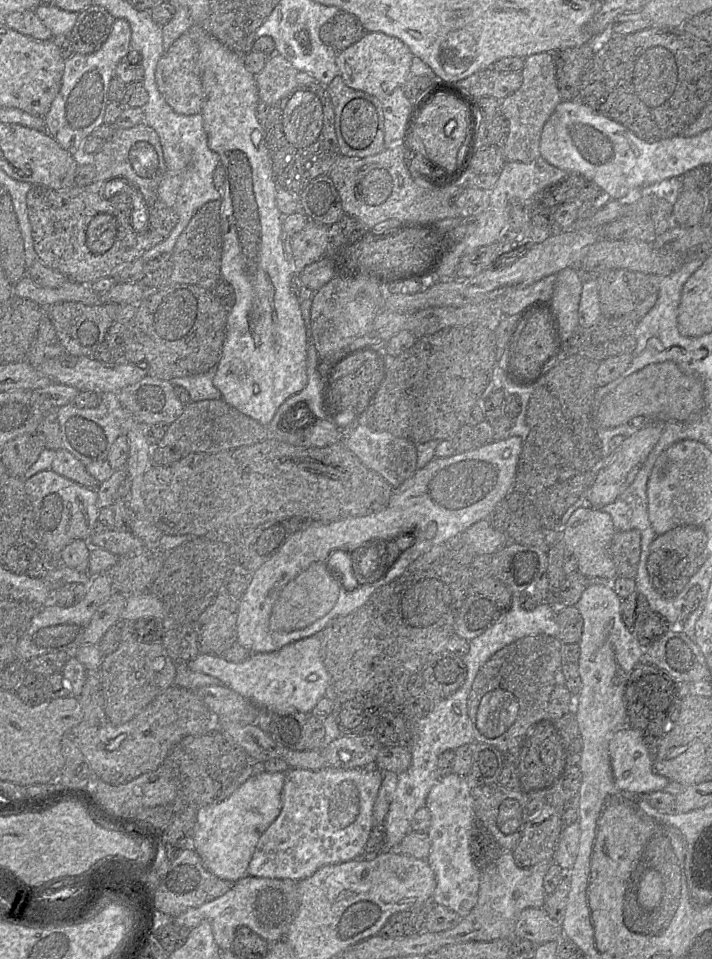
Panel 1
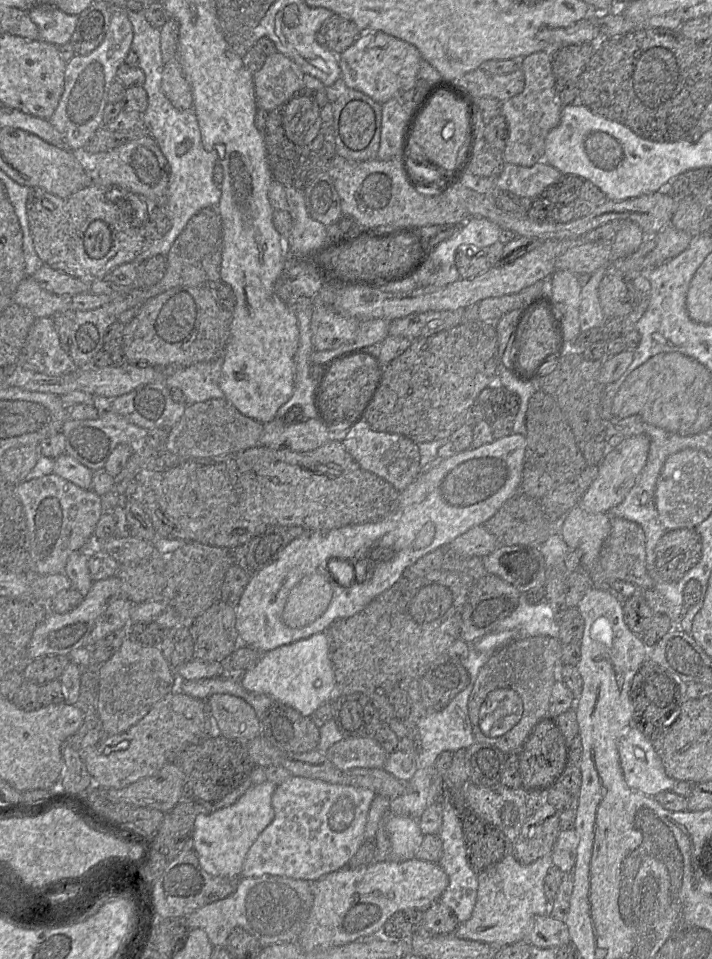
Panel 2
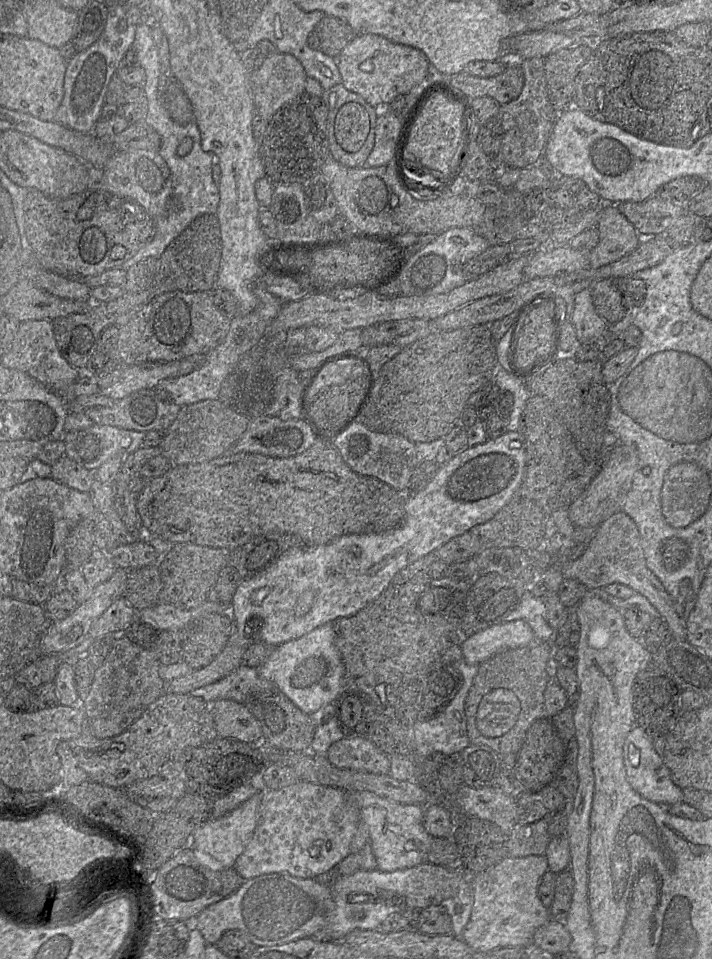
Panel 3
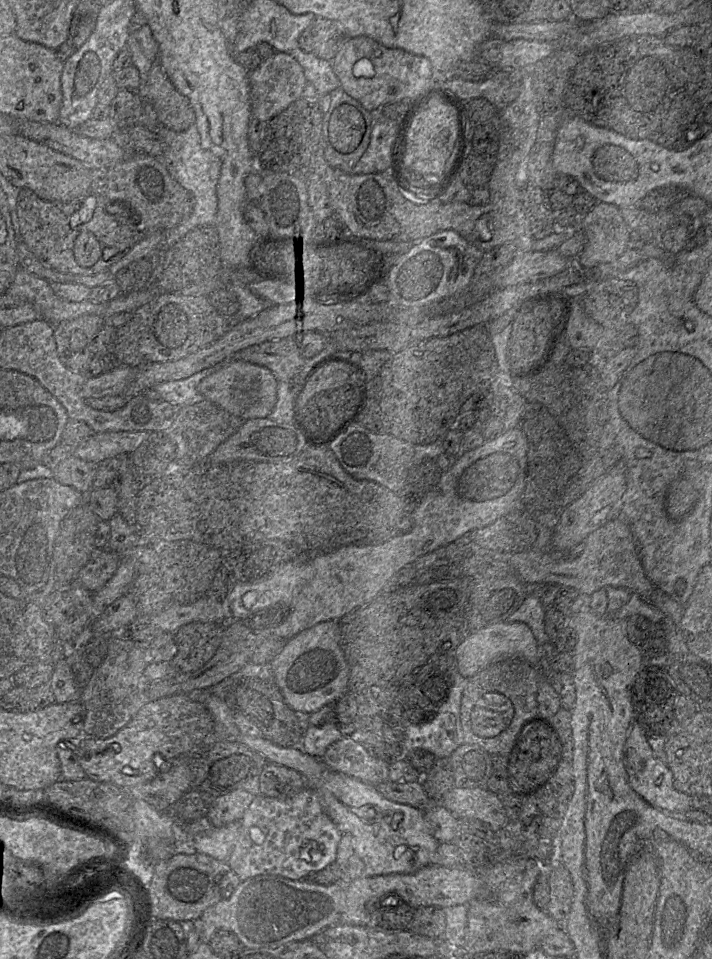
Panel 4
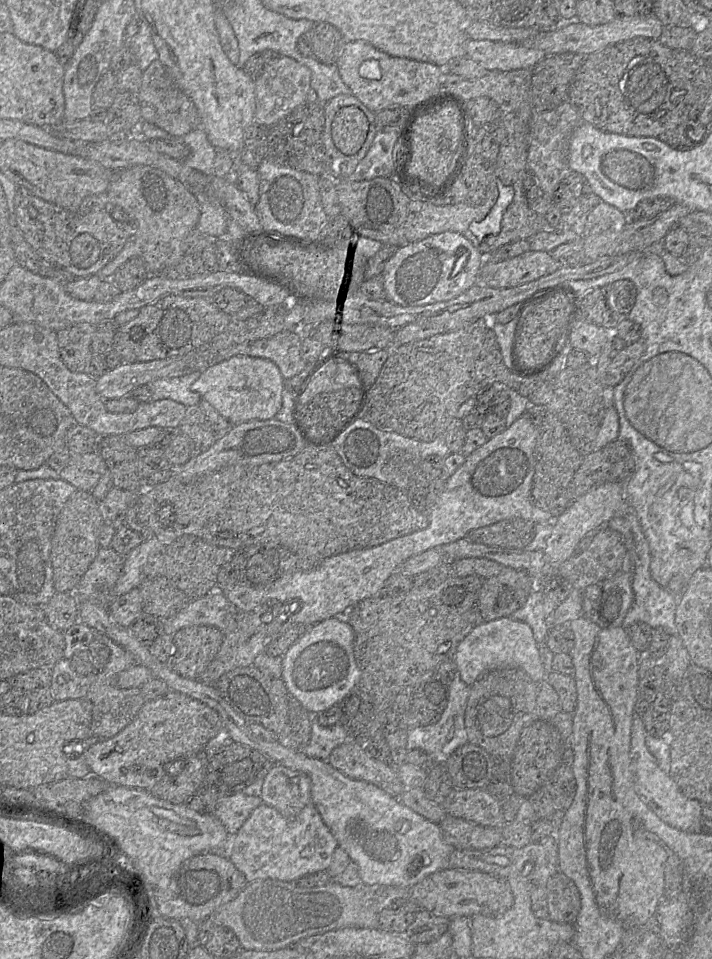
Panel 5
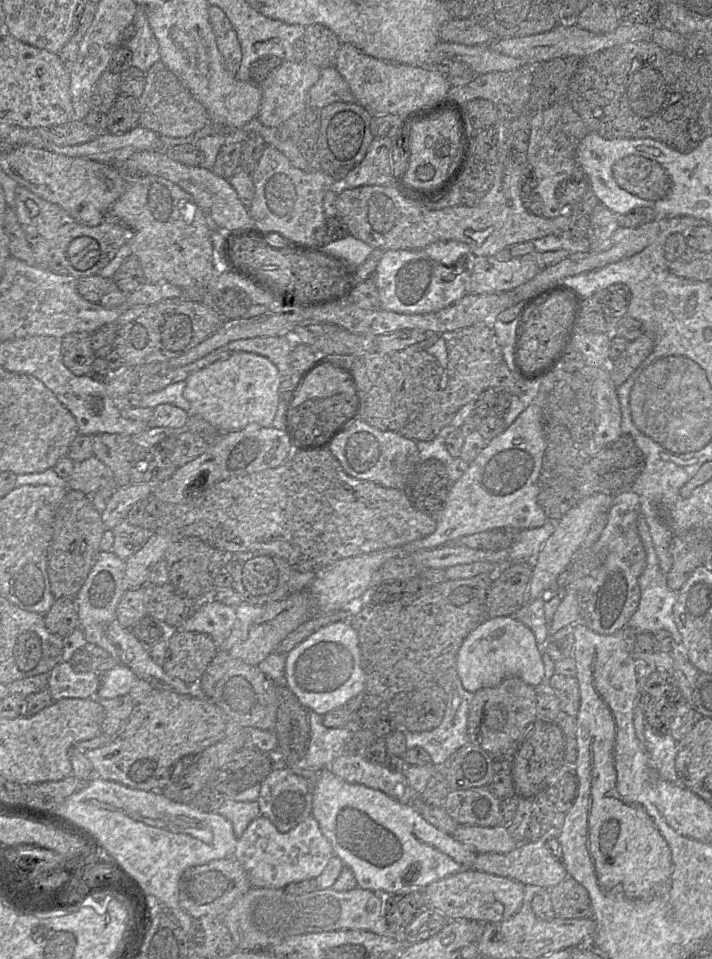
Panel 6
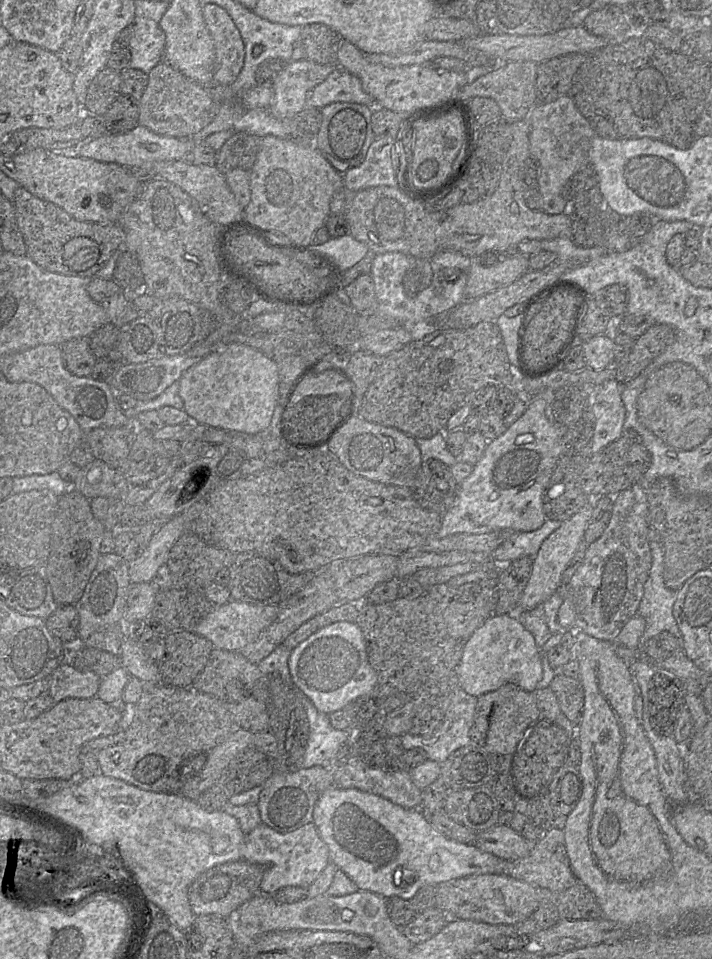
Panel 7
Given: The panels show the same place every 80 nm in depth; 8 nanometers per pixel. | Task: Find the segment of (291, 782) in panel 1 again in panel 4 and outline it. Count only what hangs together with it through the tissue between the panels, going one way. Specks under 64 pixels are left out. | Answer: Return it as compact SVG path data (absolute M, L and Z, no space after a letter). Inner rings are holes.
M310 788L288 798L257 795L240 820L239 835L227 862L242 881L258 875L301 880L336 861L342 836Z

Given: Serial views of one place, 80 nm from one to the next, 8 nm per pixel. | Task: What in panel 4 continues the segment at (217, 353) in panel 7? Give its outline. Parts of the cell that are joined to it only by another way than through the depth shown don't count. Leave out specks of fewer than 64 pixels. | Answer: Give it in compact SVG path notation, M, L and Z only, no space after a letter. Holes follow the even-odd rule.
M234 358L201 380L197 389L206 400L245 422L270 415L277 402L277 386L278 380L268 368Z

